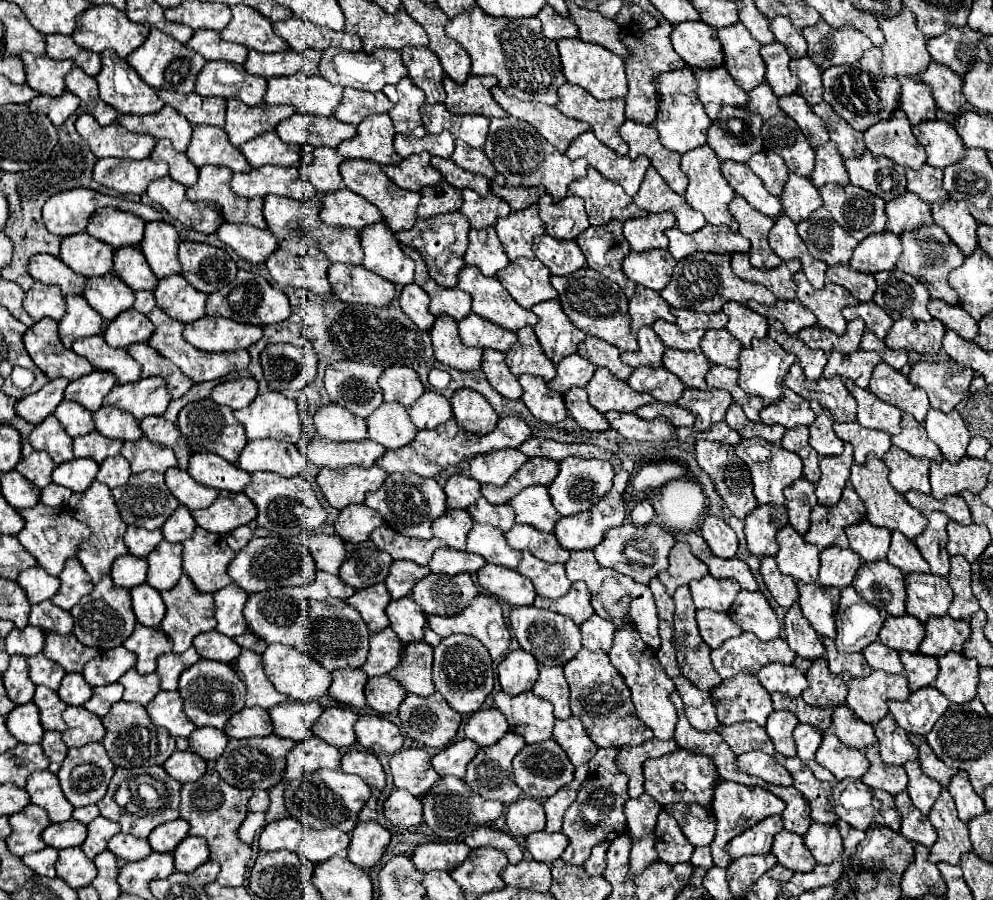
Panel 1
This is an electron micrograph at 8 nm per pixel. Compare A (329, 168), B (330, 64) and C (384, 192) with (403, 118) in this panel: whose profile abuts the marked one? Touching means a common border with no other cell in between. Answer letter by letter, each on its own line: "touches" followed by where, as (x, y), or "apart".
A: apart
B: touches (395, 83)
C: apart

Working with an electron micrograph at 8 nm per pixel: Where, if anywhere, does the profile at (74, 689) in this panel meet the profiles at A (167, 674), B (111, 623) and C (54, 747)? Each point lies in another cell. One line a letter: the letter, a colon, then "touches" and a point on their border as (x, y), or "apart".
A: apart
B: apart
C: apart

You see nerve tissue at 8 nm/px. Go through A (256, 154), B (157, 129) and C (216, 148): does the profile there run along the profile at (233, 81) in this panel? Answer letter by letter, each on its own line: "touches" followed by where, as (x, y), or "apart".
A: apart
B: apart
C: apart

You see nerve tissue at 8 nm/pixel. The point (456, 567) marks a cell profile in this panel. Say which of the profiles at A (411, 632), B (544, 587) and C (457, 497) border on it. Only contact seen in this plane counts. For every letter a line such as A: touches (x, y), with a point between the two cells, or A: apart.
A: apart
B: apart
C: apart

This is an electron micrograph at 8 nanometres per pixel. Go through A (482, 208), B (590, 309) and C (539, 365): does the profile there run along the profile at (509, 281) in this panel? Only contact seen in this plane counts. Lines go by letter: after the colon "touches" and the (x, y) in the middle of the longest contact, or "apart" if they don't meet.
A: apart
B: touches (553, 287)
C: apart

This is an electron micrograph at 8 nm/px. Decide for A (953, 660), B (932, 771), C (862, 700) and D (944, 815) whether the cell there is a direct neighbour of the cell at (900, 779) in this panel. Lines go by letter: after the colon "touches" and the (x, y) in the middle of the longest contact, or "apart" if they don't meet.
A: apart
B: apart
C: apart
D: apart

